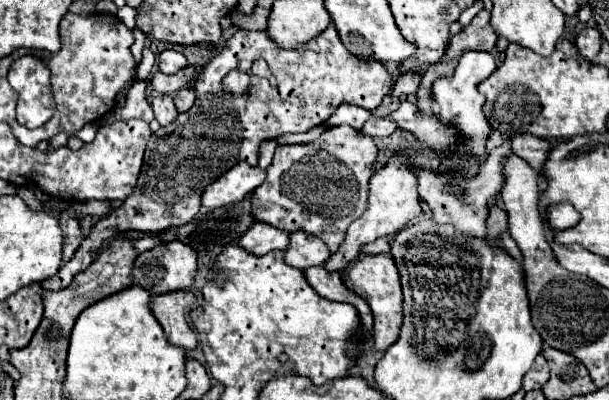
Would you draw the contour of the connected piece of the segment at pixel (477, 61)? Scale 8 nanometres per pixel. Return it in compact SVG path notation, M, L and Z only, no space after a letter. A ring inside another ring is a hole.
M466 51L460 61L458 67L454 69L454 73L450 77L442 77L436 79L432 85L432 97L434 101L440 105L440 115L438 119L444 123L454 123L460 133L462 133L462 145L456 147L456 153L446 159L446 175L454 175L454 177L472 177L478 173L478 167L486 161L486 141L488 141L488 131L490 125L482 113L482 105L484 105L484 97L480 95L480 91L476 89L476 85L490 77L496 69L496 61L494 55L488 51Z

